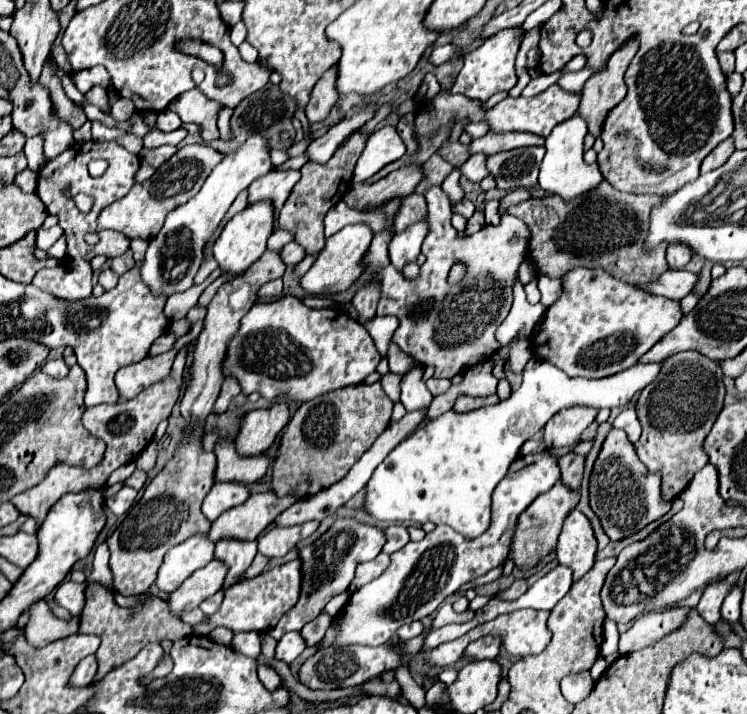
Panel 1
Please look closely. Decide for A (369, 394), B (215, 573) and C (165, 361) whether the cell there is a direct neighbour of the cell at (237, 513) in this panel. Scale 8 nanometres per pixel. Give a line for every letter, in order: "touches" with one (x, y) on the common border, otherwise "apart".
A: touches (283, 496)
B: apart
C: apart

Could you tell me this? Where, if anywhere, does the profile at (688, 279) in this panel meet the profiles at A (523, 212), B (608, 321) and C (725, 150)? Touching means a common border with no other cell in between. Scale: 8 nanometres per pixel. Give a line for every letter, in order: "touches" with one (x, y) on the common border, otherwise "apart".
A: touches (656, 279)
B: touches (660, 295)
C: apart

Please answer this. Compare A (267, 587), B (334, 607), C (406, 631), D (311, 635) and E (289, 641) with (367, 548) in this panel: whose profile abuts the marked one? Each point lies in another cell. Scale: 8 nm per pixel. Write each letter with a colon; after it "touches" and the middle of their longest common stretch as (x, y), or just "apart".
A: touches (298, 597)
B: touches (334, 595)
C: apart
D: touches (312, 619)
E: touches (289, 631)

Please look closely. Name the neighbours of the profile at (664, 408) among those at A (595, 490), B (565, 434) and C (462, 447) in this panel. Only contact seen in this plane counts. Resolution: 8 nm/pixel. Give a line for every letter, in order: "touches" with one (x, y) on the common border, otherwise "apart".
A: touches (651, 473)
B: apart
C: touches (655, 378)

